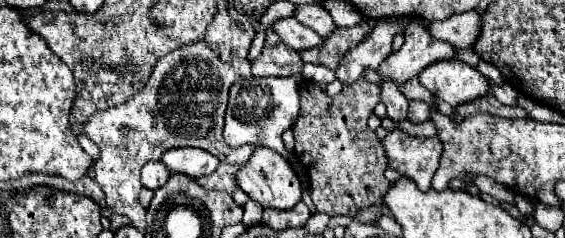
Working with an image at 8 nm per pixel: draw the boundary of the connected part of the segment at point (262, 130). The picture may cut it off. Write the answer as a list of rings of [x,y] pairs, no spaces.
[[[249,76],[233,84],[229,92],[229,106],[225,114],[225,142],[233,148],[243,144],[265,144],[267,148],[273,148],[277,152],[283,152],[287,156],[287,150],[283,146],[281,134],[289,130],[297,116],[299,116],[299,84],[303,82],[303,76],[289,76],[289,78],[257,78]]]

